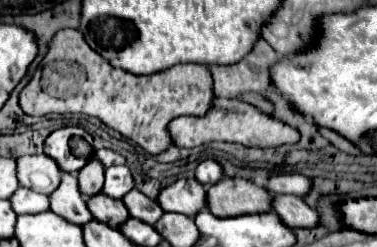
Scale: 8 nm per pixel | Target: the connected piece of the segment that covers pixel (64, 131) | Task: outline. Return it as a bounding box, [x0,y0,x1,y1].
[44,126,88,172]

